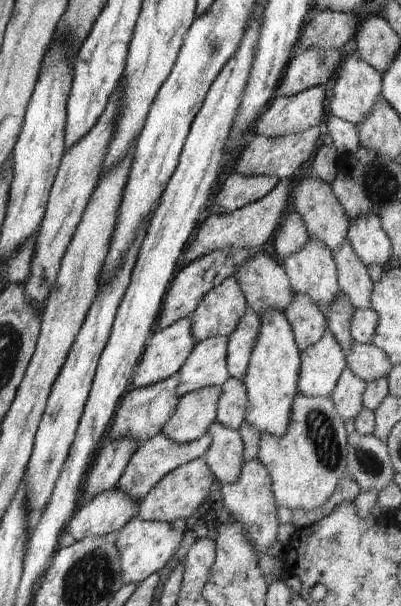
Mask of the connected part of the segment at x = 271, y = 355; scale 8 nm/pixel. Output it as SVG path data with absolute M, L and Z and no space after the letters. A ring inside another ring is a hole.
M269 308L261 315L260 322L259 335L243 378L248 401L245 421L249 422L260 435L284 436L291 419L293 400L298 393L300 350L292 327L281 310Z

